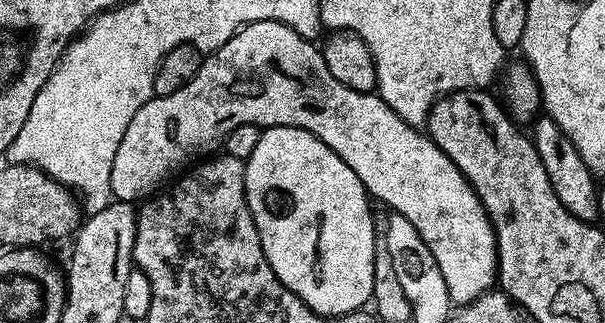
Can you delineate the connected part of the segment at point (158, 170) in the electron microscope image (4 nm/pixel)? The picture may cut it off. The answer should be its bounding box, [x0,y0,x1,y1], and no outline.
[111,20,498,303]

